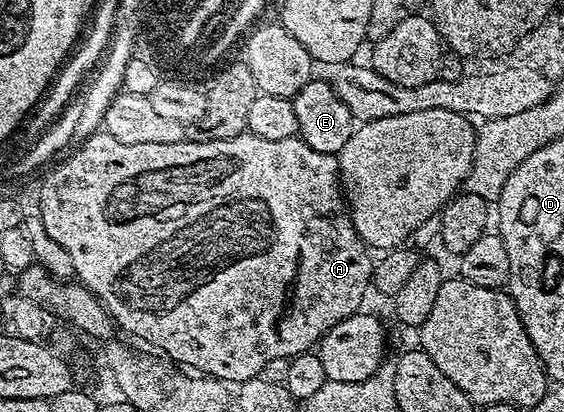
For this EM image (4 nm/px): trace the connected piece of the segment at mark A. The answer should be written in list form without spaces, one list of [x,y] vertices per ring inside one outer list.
[[[103,133],[91,135],[82,146],[75,148],[71,152],[73,155],[65,163],[58,164],[45,177],[44,184],[40,187],[40,211],[38,211],[38,217],[42,221],[46,233],[50,233],[50,237],[54,237],[54,241],[58,241],[58,245],[62,245],[62,249],[66,249],[66,253],[70,253],[70,265],[74,265],[76,270],[75,278],[83,287],[88,287],[90,293],[94,293],[94,297],[98,297],[98,301],[110,313],[113,324],[119,330],[121,327],[126,334],[133,335],[134,338],[141,339],[142,342],[149,343],[152,347],[157,347],[157,349],[152,349],[159,352],[161,356],[167,357],[173,364],[183,365],[201,376],[212,376],[215,379],[221,379],[228,385],[239,385],[250,378],[259,376],[260,370],[266,365],[266,361],[274,361],[274,357],[291,359],[294,355],[311,352],[319,344],[320,338],[330,329],[334,329],[334,325],[338,325],[338,321],[346,321],[346,317],[357,314],[363,308],[360,306],[364,303],[364,294],[370,291],[374,259],[373,256],[368,256],[370,254],[369,248],[360,240],[360,234],[352,228],[352,219],[348,215],[340,189],[338,178],[340,161],[337,156],[330,153],[318,153],[318,149],[310,149],[310,145],[306,145],[303,139],[299,137],[287,139],[286,141],[266,141],[266,137],[245,133],[229,139],[208,139],[203,142],[191,143],[191,141],[185,141],[171,143],[170,145],[122,145],[122,141],[114,141],[114,137]]]

